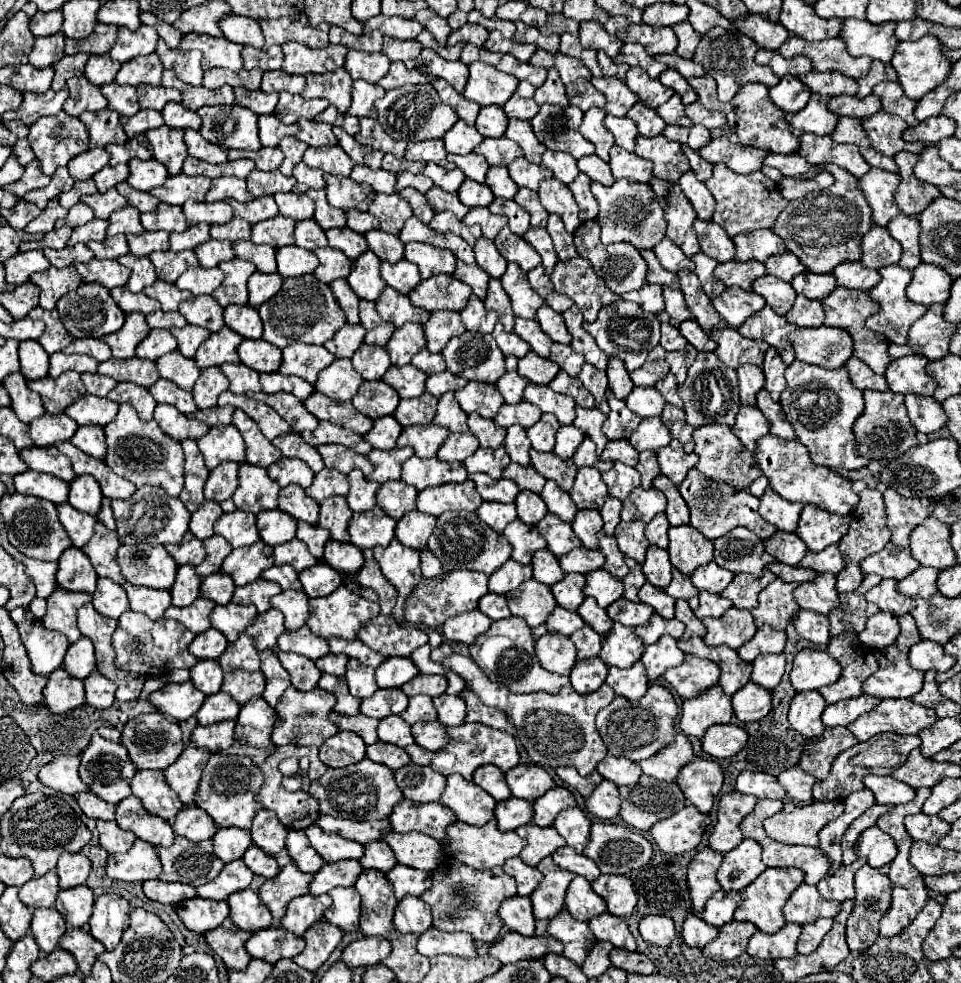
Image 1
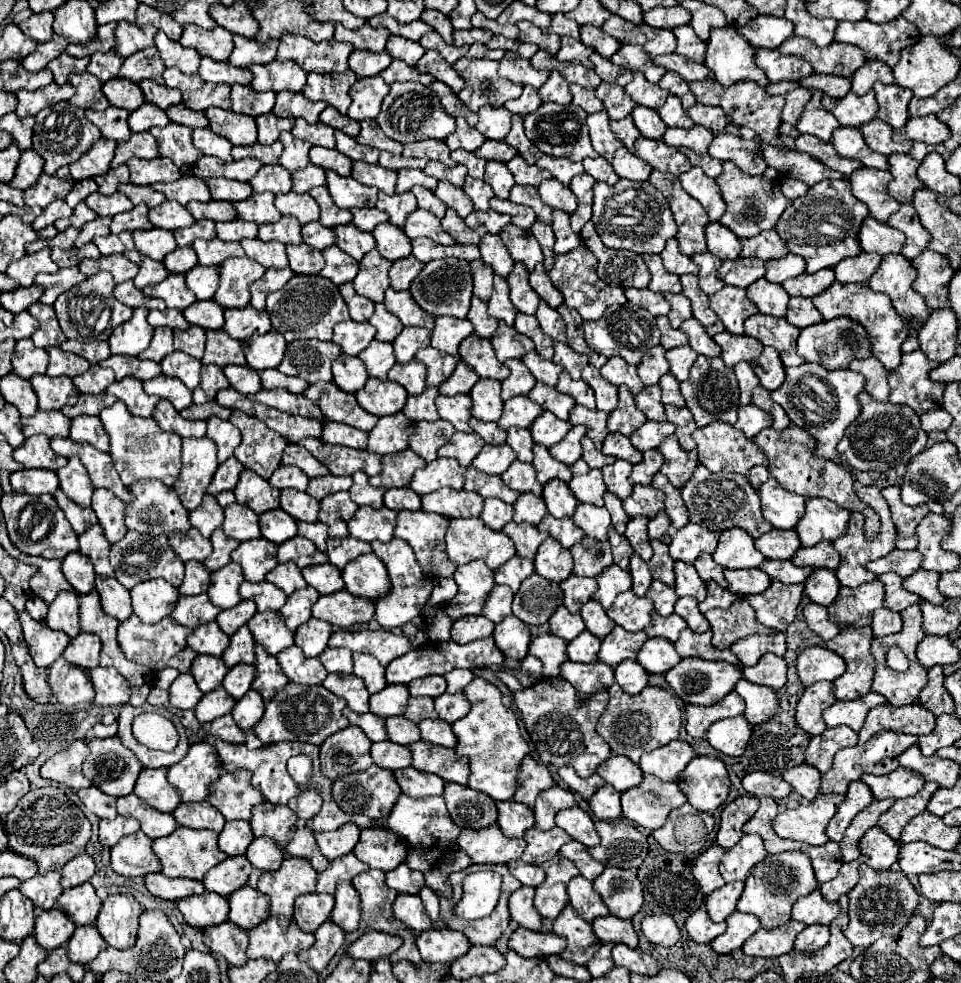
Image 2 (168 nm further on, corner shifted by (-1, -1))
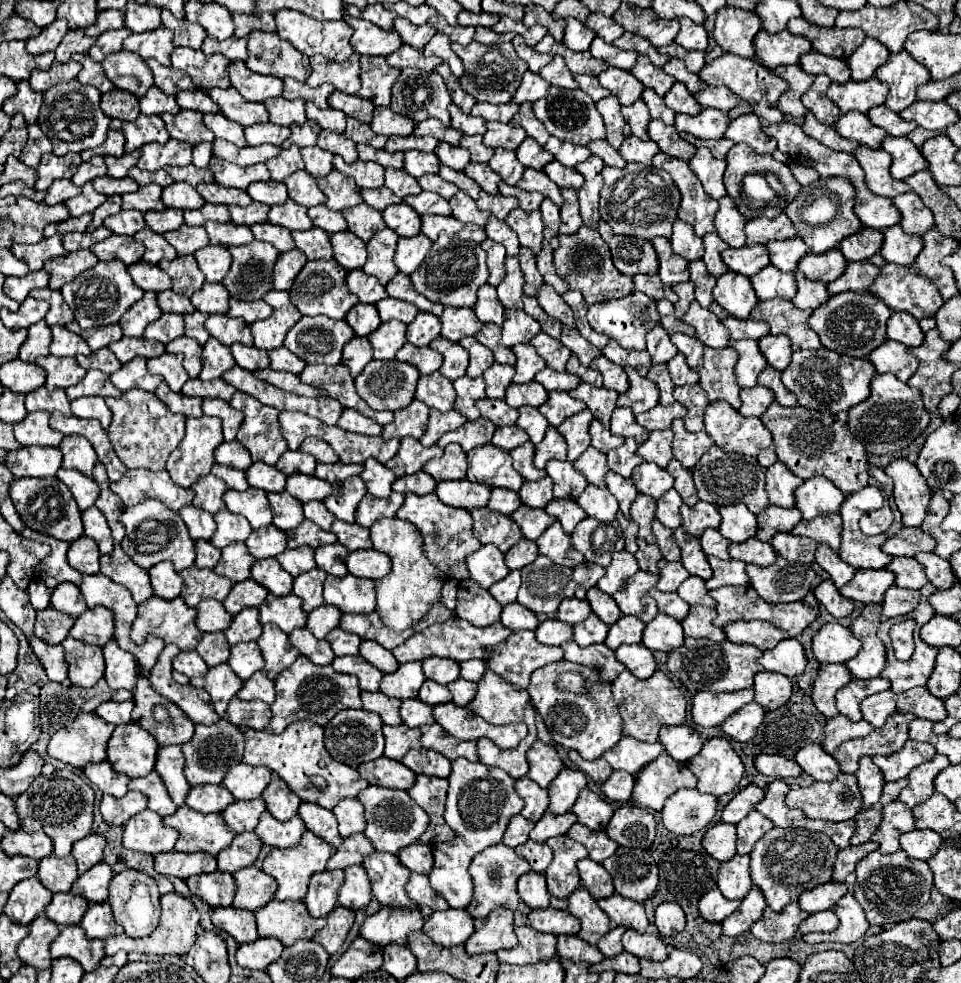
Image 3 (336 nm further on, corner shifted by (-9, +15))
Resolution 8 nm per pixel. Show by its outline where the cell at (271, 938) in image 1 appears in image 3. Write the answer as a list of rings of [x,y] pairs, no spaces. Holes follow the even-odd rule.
[[[271,900],[255,912],[261,938],[277,938],[283,946],[291,946],[297,938],[313,938],[325,926],[323,918],[309,916],[303,902]]]

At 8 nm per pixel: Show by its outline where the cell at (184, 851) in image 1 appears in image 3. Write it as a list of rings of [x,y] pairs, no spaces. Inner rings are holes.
[[[185,804],[179,806],[173,816],[163,818],[163,824],[179,832],[175,850],[185,854],[209,852],[211,856],[217,856],[235,836],[225,828],[223,814],[203,814]]]

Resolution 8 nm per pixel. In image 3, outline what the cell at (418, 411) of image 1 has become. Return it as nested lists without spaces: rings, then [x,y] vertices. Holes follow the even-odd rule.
[[[439,372],[421,376],[419,384],[417,384],[415,398],[425,402],[429,408],[447,412],[447,410],[453,408],[453,400],[455,400],[453,382],[447,380],[445,376],[441,376]]]

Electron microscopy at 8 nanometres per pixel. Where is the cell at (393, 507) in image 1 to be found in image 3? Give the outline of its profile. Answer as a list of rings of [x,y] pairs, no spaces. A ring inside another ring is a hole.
[[[417,472],[417,474],[411,474],[411,476],[401,476],[393,482],[393,490],[395,492],[401,492],[401,494],[431,494],[435,490],[435,480],[425,474],[425,472]]]

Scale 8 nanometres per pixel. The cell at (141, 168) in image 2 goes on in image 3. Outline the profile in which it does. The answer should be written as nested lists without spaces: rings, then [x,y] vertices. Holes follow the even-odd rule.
[[[167,140],[165,144],[145,144],[141,146],[141,158],[137,168],[141,170],[161,170],[165,166],[189,166],[191,164],[191,144]]]

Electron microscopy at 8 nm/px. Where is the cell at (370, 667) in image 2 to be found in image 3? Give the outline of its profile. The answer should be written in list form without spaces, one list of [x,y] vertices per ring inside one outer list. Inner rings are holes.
[[[363,640],[361,642],[361,656],[365,660],[369,660],[373,666],[377,666],[381,672],[395,672],[399,668],[399,662],[395,660],[395,656],[385,650],[381,644],[377,642],[369,642],[369,640]]]

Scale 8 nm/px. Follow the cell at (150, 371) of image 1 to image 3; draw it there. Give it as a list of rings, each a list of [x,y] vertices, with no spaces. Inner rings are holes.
[[[121,338],[113,344],[109,344],[109,350],[119,358],[121,364],[143,356],[143,358],[153,358],[161,356],[165,352],[165,344],[155,342],[155,340],[145,340],[145,338]]]

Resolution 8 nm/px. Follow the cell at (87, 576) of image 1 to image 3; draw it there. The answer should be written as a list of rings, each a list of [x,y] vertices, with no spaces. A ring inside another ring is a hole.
[[[81,536],[79,540],[71,542],[69,546],[69,564],[83,572],[83,574],[97,574],[99,572],[99,548],[93,538]]]

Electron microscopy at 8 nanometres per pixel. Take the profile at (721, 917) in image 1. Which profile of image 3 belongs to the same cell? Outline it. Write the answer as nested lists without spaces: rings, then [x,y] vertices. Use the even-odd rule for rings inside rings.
[[[735,854],[731,860],[723,862],[719,868],[717,886],[727,900],[743,900],[753,886],[749,872],[749,856]]]

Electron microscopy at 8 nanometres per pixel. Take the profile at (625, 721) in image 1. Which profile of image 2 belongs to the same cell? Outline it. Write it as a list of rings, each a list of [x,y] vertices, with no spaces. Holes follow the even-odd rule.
[[[613,684],[607,692],[609,692],[609,704],[599,718],[597,732],[605,738],[605,742],[611,746],[615,754],[639,762],[643,752],[651,752],[679,738],[679,730],[683,724],[681,710],[677,706],[675,696],[669,690],[647,686],[637,696],[629,696],[619,688],[619,684]]]

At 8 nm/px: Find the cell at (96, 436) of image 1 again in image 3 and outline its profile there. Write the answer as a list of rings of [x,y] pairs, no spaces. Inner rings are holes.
[[[83,396],[83,398],[77,398],[71,402],[71,410],[73,410],[73,416],[77,418],[95,418],[101,422],[101,426],[107,430],[109,424],[111,424],[111,418],[113,414],[109,412],[109,406],[105,404],[105,400],[99,396]]]

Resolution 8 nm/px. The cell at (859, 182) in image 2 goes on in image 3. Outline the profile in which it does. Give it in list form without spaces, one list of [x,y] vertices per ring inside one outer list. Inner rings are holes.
[[[859,146],[853,152],[853,156],[859,160],[861,168],[865,170],[865,184],[877,196],[895,198],[897,194],[905,194],[911,190],[905,182],[891,178],[891,174],[889,174],[891,156],[885,150],[871,150],[871,148]]]

